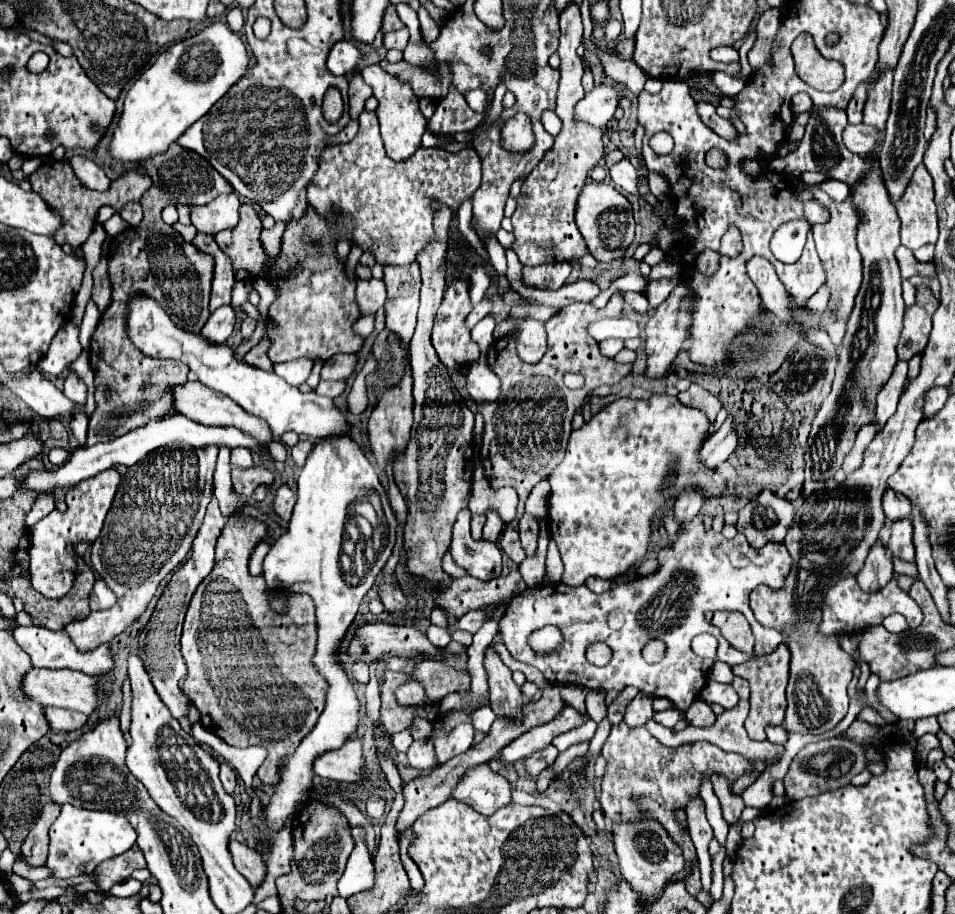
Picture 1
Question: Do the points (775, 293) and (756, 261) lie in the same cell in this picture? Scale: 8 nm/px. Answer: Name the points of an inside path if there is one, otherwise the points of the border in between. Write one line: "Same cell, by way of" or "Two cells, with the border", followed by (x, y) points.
Same cell, by way of (771, 275)

